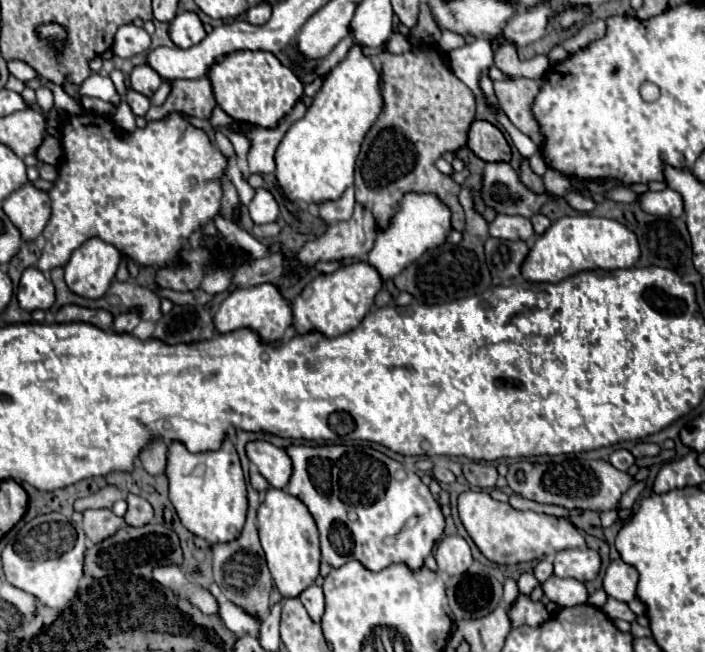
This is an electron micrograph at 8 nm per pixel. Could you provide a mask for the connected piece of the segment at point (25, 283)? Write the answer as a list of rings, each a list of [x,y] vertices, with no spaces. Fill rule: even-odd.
[[[28,267],[22,273],[16,297],[24,311],[36,311],[36,309],[46,311],[56,301],[54,285],[46,281],[46,277],[36,267]]]

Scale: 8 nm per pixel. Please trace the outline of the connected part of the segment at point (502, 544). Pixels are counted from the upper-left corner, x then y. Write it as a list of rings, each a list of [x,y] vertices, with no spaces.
[[[464,491],[458,495],[458,515],[480,553],[498,565],[516,565],[542,559],[562,549],[584,549],[584,537],[564,517],[542,515],[534,511],[516,511],[510,503],[494,501],[486,491]]]

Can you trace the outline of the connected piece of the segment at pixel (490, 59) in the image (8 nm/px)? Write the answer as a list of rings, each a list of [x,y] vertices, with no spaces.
[[[476,39],[460,49],[448,51],[446,63],[448,63],[450,71],[472,89],[476,99],[484,101],[484,95],[482,95],[480,85],[478,85],[478,77],[482,73],[486,73],[488,67],[494,63],[494,53],[490,49],[490,43]]]

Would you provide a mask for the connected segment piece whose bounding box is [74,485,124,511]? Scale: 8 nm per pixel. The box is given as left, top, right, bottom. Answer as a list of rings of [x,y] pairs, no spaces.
[[[106,485],[106,487],[102,487],[98,493],[94,493],[94,495],[90,495],[90,497],[76,499],[76,501],[74,501],[74,511],[102,509],[102,507],[110,509],[112,503],[118,501],[118,499],[122,499],[122,497],[124,497],[124,495],[122,495],[122,491],[120,491],[118,487],[114,487],[114,485]]]

